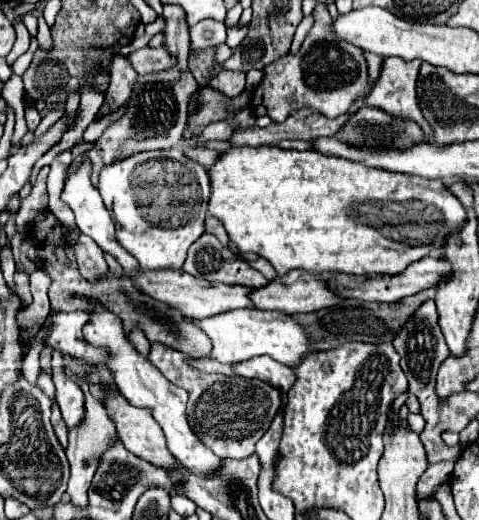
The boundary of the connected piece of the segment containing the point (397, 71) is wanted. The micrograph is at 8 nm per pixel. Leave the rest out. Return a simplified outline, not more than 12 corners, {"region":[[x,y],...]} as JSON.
{"region":[[386,58],[366,98],[426,130],[416,100],[420,60]]}

